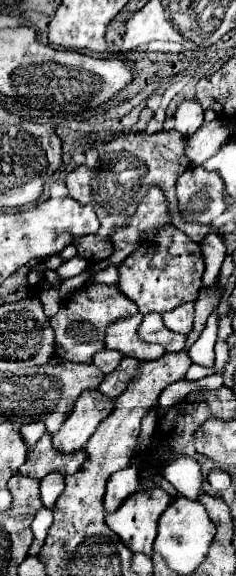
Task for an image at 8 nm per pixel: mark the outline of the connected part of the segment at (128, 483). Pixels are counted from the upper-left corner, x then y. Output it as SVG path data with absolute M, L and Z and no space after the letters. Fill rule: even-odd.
M133 457L127 469L121 469L117 473L113 473L113 477L109 477L107 481L107 493L105 493L105 509L107 511L115 511L131 493L135 493L139 489L139 467L140 457Z

